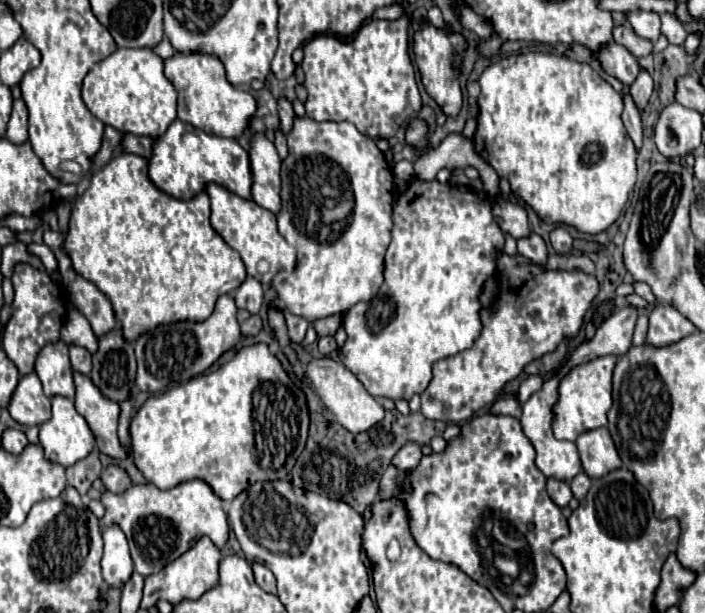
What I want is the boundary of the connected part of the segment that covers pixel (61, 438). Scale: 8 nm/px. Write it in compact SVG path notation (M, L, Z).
M62 395L52 397L52 417L40 425L40 447L44 449L44 457L50 463L60 463L64 467L74 465L76 461L84 459L94 449L94 435L86 425L84 417L78 415L74 409L74 401Z

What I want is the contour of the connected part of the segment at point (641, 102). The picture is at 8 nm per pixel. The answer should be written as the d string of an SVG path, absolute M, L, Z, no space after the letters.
M642 69L640 75L636 77L636 81L630 85L630 95L632 95L634 103L638 105L638 109L642 111L652 95L652 75L646 69Z

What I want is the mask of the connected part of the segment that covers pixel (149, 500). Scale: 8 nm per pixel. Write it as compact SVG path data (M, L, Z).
M186 481L174 489L160 491L158 487L132 485L126 493L110 493L104 491L100 497L106 513L100 519L100 527L110 527L116 523L130 545L130 555L134 561L134 571L142 577L158 573L164 565L178 559L194 541L202 535L210 537L214 545L224 547L228 541L228 515L222 509L222 501L214 497L212 489L204 481Z

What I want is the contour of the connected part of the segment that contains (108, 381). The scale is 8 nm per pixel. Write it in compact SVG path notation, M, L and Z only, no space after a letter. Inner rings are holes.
M120 329L98 339L98 353L92 355L94 369L90 379L112 401L124 401L130 395L136 373L136 357L132 343L124 341Z

